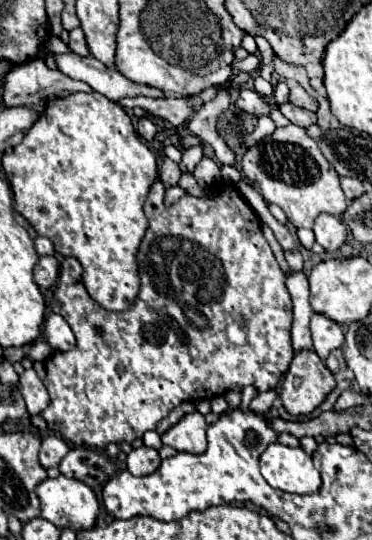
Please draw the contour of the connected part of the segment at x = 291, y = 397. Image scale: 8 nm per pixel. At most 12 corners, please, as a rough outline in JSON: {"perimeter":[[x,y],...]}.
{"perimeter":[[312,349],[296,351],[280,399],[308,415],[326,399],[334,375]]}

